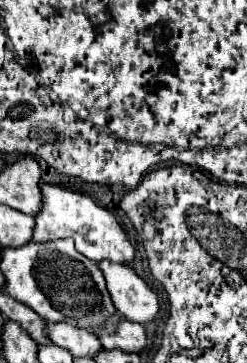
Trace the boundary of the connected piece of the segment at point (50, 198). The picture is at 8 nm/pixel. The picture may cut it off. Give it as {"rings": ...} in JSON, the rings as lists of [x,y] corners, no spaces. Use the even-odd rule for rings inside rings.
{"rings":[[[43,183],[41,189],[43,189],[43,207],[35,215],[33,241],[47,243],[47,241],[71,237],[75,241],[75,249],[95,263],[109,259],[113,263],[123,263],[133,267],[135,247],[131,245],[123,227],[117,223],[115,215],[109,209],[97,205],[93,199],[75,193],[71,189],[61,189],[57,185],[47,185],[47,183]]]}

